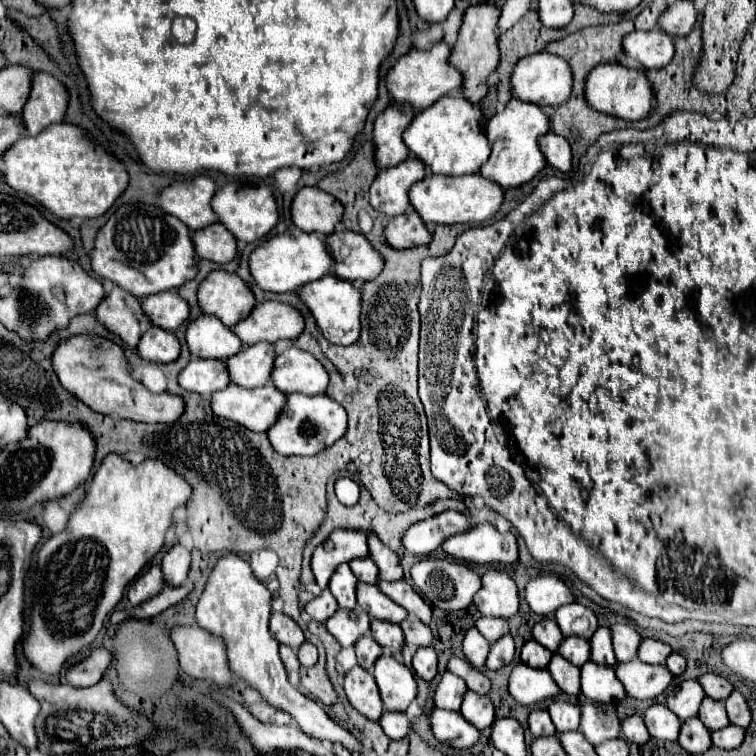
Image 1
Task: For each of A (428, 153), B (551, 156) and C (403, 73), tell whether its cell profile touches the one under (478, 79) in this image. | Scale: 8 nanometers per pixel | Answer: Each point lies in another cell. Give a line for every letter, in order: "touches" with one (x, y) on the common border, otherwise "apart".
A: touches (468, 101)
B: apart
C: touches (456, 70)

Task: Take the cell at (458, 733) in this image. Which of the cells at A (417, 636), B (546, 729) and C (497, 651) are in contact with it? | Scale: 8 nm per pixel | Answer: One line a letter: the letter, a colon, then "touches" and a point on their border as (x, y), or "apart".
A: apart
B: apart
C: apart

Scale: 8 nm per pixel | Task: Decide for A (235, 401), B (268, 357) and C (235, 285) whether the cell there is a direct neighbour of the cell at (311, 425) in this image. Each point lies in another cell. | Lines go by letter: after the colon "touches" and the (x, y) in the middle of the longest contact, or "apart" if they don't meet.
A: touches (278, 413)
B: apart
C: apart

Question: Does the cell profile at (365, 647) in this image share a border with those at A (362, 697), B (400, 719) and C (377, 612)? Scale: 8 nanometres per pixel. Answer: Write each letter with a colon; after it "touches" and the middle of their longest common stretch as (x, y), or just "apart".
A: touches (364, 668)
B: apart
C: apart

